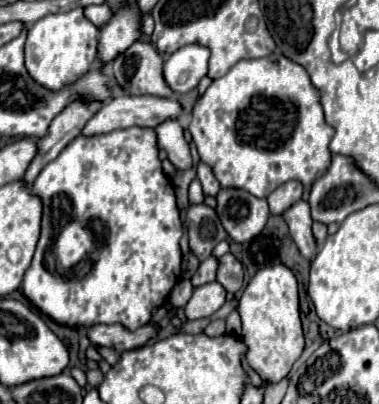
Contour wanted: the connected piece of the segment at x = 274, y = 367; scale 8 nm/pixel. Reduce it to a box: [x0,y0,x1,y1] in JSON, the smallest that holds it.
[236,264,304,384]

